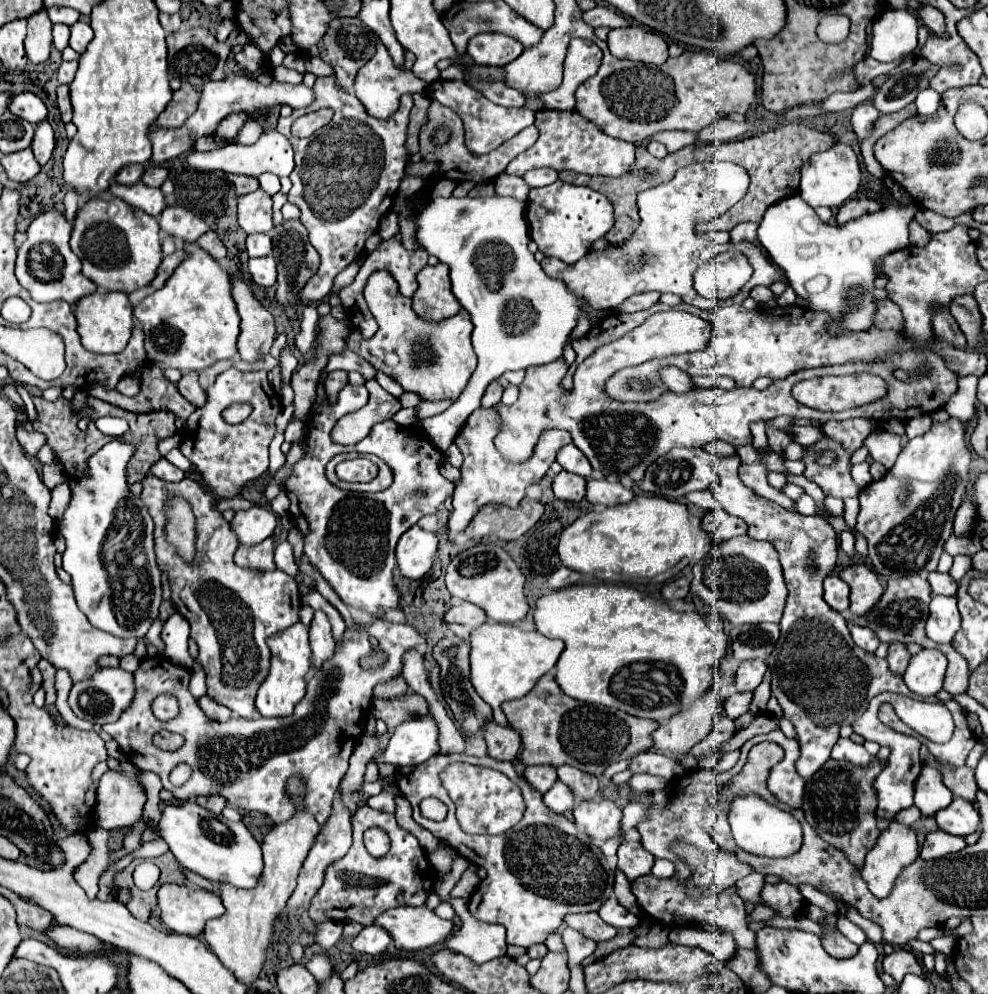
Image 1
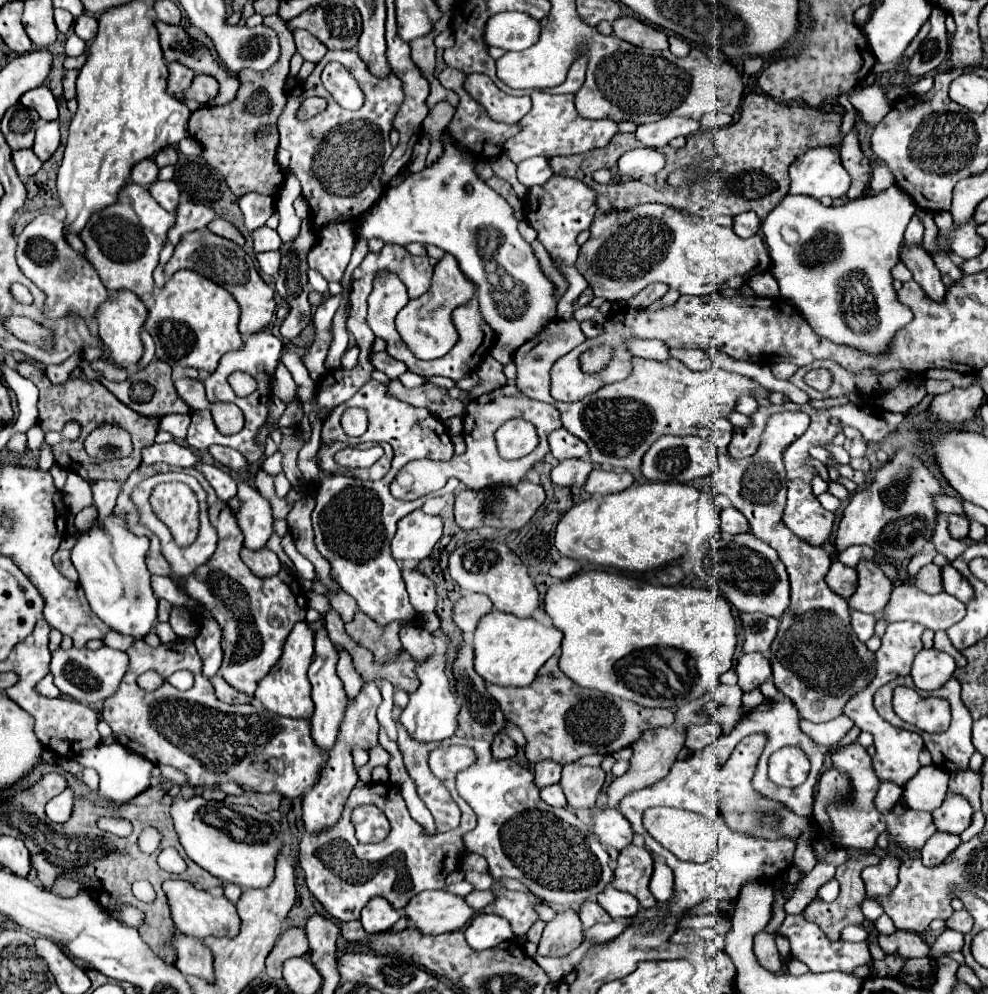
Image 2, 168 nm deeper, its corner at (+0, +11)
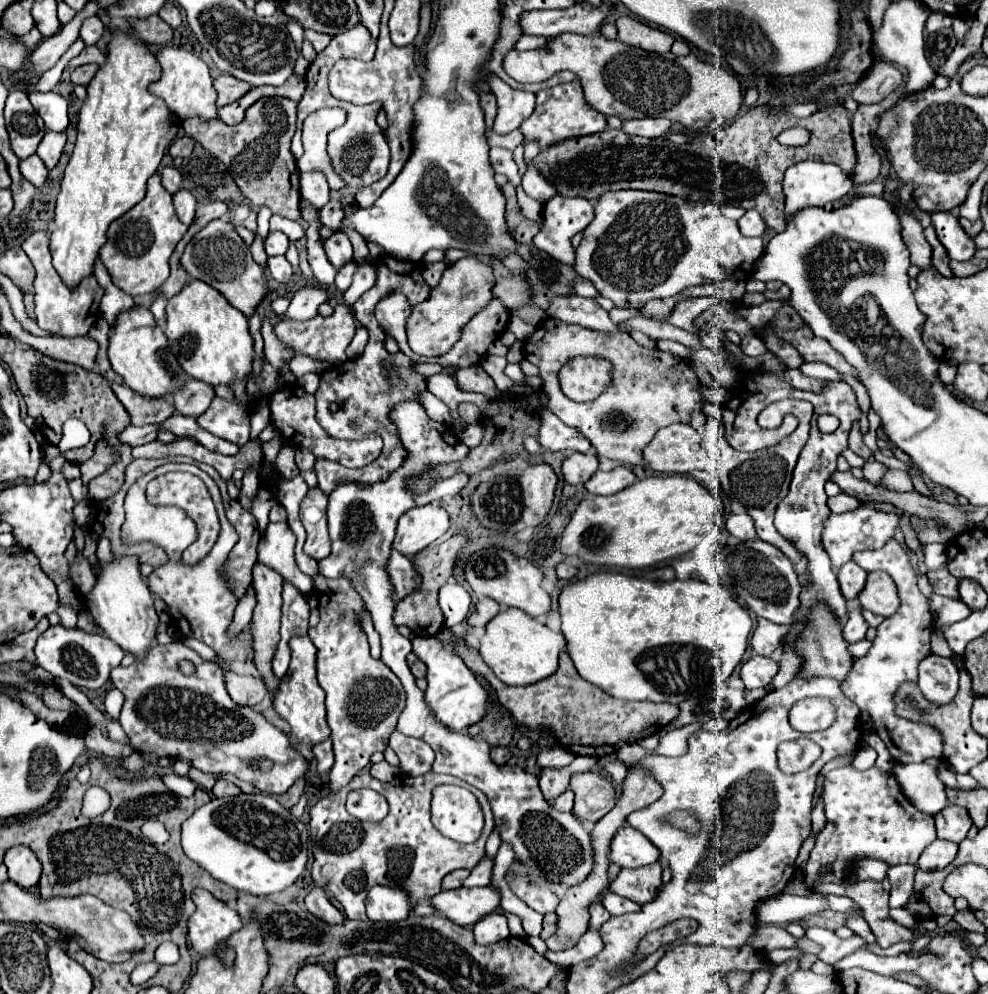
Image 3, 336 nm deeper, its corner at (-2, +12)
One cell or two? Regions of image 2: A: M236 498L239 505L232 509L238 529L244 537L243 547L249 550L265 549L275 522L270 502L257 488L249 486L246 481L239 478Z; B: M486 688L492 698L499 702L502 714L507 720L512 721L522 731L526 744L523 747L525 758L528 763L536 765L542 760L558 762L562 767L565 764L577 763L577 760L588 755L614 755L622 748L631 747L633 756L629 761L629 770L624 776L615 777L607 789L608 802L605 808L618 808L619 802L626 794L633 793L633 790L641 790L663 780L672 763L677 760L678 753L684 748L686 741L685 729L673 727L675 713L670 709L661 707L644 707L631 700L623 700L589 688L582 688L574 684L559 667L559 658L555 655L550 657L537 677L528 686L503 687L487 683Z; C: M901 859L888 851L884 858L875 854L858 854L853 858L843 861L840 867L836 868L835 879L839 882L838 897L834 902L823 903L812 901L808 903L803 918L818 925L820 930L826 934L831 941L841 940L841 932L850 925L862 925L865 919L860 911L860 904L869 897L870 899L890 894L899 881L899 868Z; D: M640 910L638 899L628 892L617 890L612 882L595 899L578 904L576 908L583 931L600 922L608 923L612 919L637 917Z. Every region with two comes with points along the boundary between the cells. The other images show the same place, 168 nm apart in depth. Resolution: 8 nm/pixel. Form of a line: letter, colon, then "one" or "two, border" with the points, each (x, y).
A: one
B: two, border (672, 726), (662, 725), (646, 730), (631, 747)
C: two, border (881, 859), (877, 863), (867, 866), (860, 873), (867, 896)
D: two, border (594, 899), (602, 908), (612, 918)

